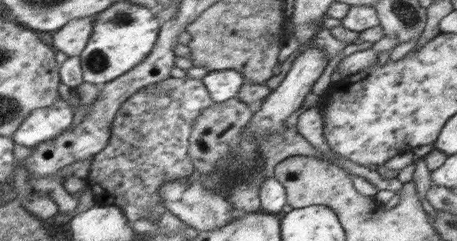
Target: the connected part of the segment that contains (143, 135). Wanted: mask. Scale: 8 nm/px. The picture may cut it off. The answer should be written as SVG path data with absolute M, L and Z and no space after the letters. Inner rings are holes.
M169 76L161 82L153 82L140 88L124 100L114 114L108 144L91 158L89 173L85 178L87 188L93 192L94 204L119 207L130 222L145 217L149 222L157 223L165 209L159 202L157 191L165 182L171 182L176 178L183 179L192 174L194 166L191 159L187 158L190 150L190 132L193 130L195 118L213 103L214 100L211 100L202 79L188 76L183 79Z

